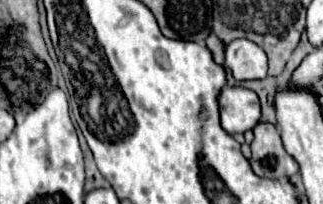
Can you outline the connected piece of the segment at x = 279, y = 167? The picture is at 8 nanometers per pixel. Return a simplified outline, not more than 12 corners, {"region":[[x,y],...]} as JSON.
{"region":[[272,123],[254,127],[256,175],[288,179],[298,171]]}

